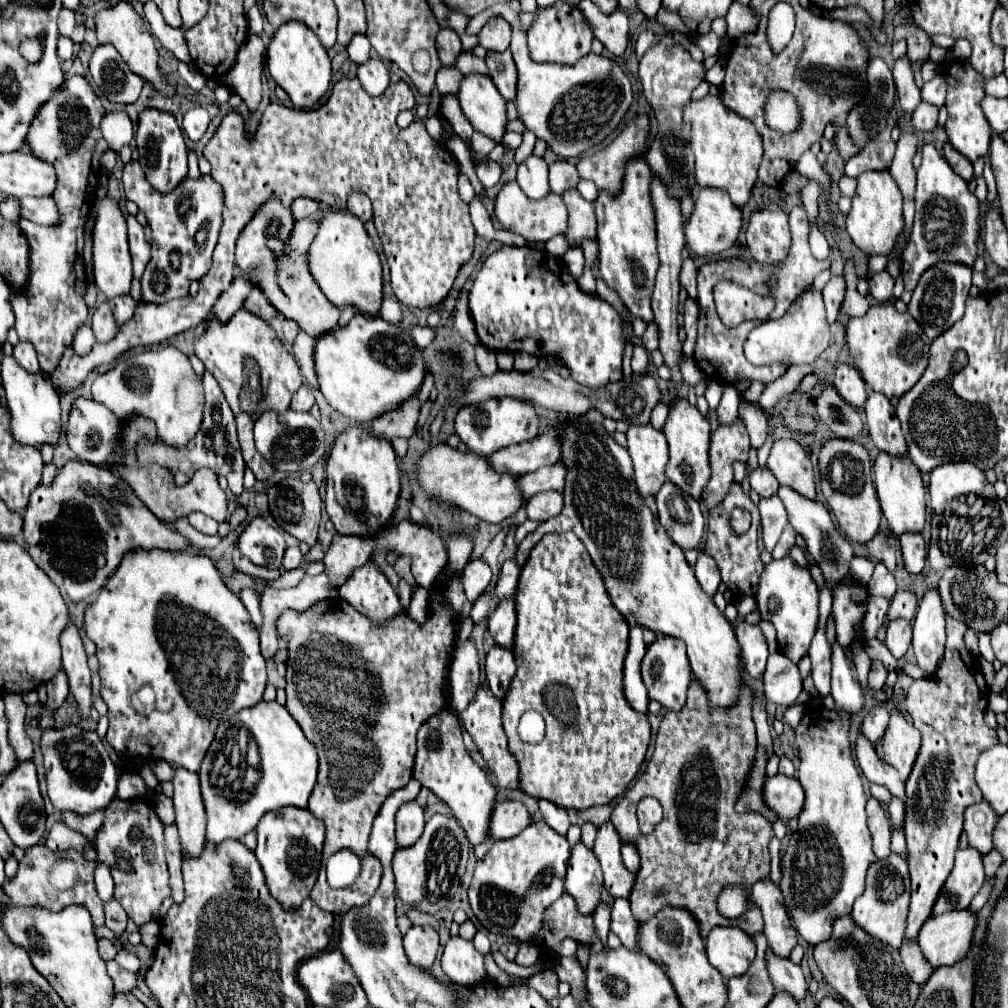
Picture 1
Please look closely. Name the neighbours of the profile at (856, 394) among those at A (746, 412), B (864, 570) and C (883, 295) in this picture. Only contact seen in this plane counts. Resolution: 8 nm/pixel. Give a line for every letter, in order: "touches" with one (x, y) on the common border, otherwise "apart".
A: apart
B: apart
C: apart

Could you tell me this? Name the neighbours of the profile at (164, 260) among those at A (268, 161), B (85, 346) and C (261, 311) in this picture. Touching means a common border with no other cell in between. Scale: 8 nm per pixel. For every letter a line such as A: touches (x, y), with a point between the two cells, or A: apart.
A: touches (220, 225)
B: apart
C: apart

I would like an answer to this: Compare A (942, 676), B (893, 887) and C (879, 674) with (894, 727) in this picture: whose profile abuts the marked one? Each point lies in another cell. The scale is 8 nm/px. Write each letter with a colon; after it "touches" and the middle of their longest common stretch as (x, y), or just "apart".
A: touches (919, 748)
B: apart
C: apart

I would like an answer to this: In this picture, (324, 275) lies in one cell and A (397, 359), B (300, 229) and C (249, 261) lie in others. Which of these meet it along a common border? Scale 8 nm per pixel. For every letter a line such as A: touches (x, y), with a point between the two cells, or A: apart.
A: touches (367, 315)
B: touches (315, 235)
C: touches (324, 294)

